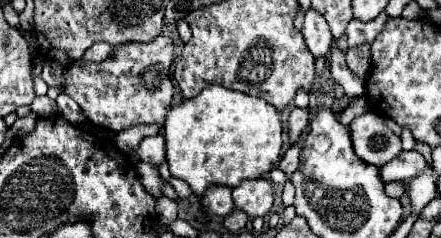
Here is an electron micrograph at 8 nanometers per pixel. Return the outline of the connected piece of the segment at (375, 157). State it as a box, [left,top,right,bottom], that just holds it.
[348,112,402,166]

